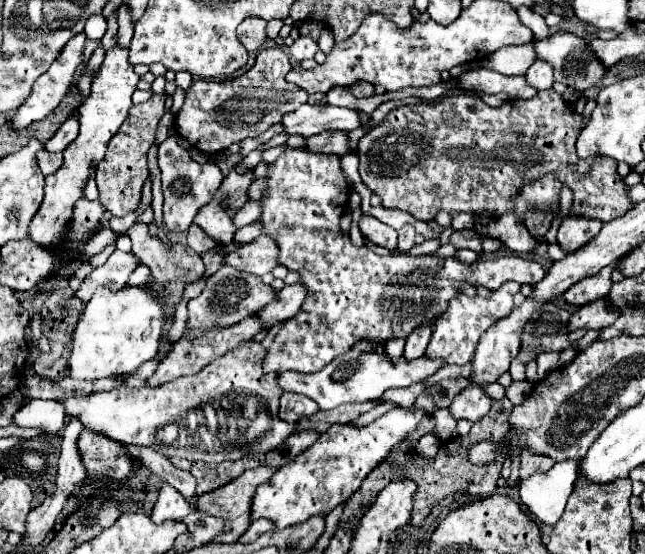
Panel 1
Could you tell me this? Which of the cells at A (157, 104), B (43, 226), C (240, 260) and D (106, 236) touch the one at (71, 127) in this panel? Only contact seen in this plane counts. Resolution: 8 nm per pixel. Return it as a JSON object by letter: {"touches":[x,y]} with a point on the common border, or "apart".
{"A":"apart","B":{"touches":[76,136]},"C":"apart","D":"apart"}

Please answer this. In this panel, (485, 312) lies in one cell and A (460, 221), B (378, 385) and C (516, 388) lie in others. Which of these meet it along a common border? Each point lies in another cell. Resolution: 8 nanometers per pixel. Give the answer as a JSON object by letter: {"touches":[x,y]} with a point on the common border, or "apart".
{"A":"apart","B":{"touches":[436,358]},"C":"apart"}

